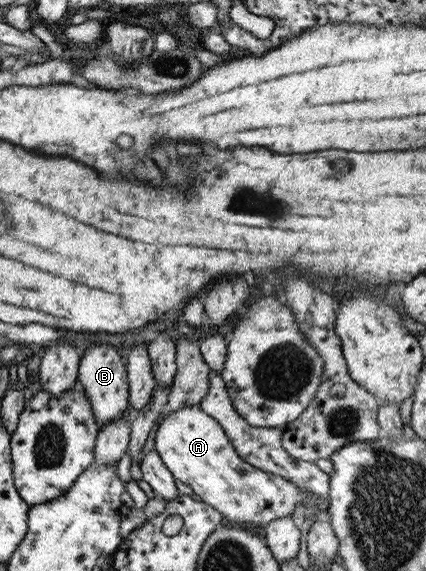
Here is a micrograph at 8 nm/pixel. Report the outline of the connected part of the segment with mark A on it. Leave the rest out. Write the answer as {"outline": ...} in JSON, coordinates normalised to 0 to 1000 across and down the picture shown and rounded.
{"outline":[[[465,709],[434,711],[387,725],[366,739],[357,755],[350,781],[362,785],[373,795],[380,813],[401,828],[401,832],[423,841],[427,848],[446,851],[453,858],[453,870],[477,881],[488,883],[512,895],[523,907],[523,914],[561,923],[582,921],[582,925],[610,925],[627,914],[657,905],[683,905],[690,884],[709,881],[716,890],[714,905],[723,905],[737,897],[749,897],[737,912],[768,907],[768,874],[749,872],[742,865],[730,865],[721,858],[707,858],[688,844],[676,844],[646,830],[629,830],[608,821],[594,820],[587,813],[573,809],[545,785],[540,772],[531,767],[519,746],[493,727],[484,725]]]}

